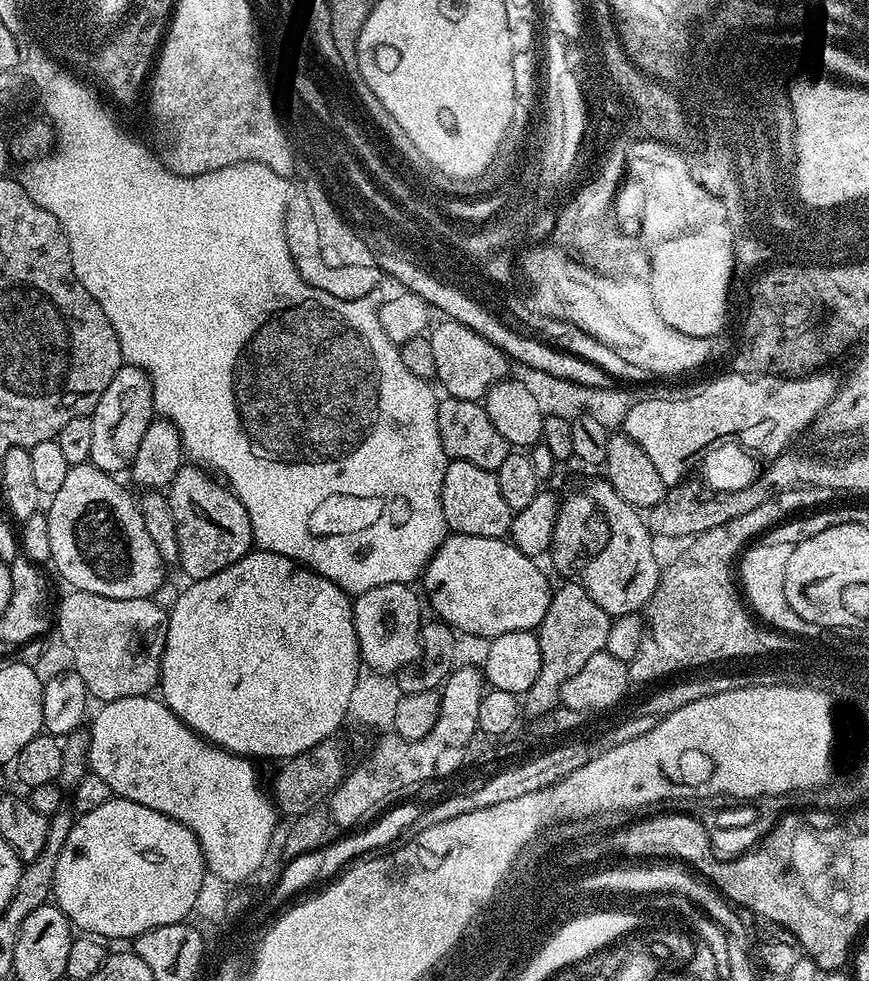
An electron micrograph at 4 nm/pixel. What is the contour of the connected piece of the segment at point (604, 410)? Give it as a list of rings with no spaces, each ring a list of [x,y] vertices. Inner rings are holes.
[[[513,363],[509,367],[509,375],[511,379],[521,382],[522,386],[525,386],[526,390],[533,395],[538,410],[543,412],[544,416],[566,418],[567,420],[588,416],[597,419],[602,426],[606,426],[610,430],[619,429],[623,425],[627,414],[634,408],[638,399],[636,394],[618,390],[618,388],[582,386],[580,383],[555,378],[552,374],[542,370],[534,370],[524,364]]]

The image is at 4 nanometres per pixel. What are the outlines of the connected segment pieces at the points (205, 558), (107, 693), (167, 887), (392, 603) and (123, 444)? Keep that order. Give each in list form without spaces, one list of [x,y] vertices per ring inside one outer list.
[[[181,466],[178,474],[172,479],[172,483],[166,489],[166,495],[170,502],[170,510],[174,512],[174,526],[178,532],[178,554],[180,555],[179,571],[188,575],[189,581],[210,578],[218,574],[226,566],[238,562],[253,547],[252,527],[250,516],[246,514],[246,506],[232,489],[225,486],[215,475],[209,474],[199,466]]]
[[[69,591],[69,596],[60,604],[60,612],[55,613],[54,624],[58,636],[65,640],[74,654],[73,669],[79,683],[84,685],[85,693],[99,702],[130,698],[131,696],[149,695],[160,682],[160,659],[164,653],[166,630],[168,629],[168,612],[155,599],[134,598],[119,600],[106,598],[102,594]]]
[[[119,798],[102,802],[102,806],[98,806],[98,810],[85,812],[79,819],[73,823],[72,828],[68,832],[66,846],[62,846],[60,857],[54,870],[54,882],[52,883],[54,903],[56,907],[68,915],[69,924],[79,929],[81,933],[91,934],[96,938],[109,936],[112,940],[124,940],[127,936],[135,938],[146,930],[154,930],[158,926],[170,926],[171,924],[187,921],[189,919],[188,915],[190,917],[193,915],[196,899],[206,879],[206,869],[200,843],[192,831],[186,826],[179,824],[174,818],[170,818],[166,814],[158,814],[158,810],[150,810],[138,802],[130,802],[129,800],[121,800]]]
[[[393,582],[386,586],[374,586],[374,590],[366,590],[352,600],[352,617],[360,659],[373,673],[395,674],[420,657],[422,600],[418,592],[417,596],[407,583]]]
[[[125,363],[118,374],[114,374],[110,386],[106,386],[90,415],[94,426],[90,463],[103,472],[127,473],[134,462],[134,454],[138,454],[138,445],[154,419],[152,384],[146,373],[133,364]]]

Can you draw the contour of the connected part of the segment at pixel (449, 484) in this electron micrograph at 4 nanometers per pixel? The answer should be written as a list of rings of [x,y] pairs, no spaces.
[[[449,460],[442,478],[442,514],[449,529],[462,536],[478,538],[504,538],[512,531],[513,511],[506,506],[502,490],[498,490],[498,478],[494,472],[482,470],[470,462]]]

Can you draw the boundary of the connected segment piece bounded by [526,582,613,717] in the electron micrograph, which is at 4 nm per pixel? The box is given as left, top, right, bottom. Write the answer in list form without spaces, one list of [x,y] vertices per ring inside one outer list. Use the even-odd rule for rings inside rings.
[[[575,582],[561,583],[561,588],[557,587],[552,593],[552,601],[550,602],[550,610],[546,610],[546,618],[542,618],[538,635],[540,638],[540,649],[542,650],[542,670],[538,674],[538,678],[534,682],[534,686],[530,686],[530,690],[526,694],[526,708],[532,711],[533,717],[541,716],[544,712],[550,711],[553,707],[560,704],[560,691],[564,683],[571,676],[578,674],[578,670],[582,670],[582,666],[586,666],[586,662],[590,662],[590,658],[594,658],[594,654],[605,651],[606,638],[610,634],[610,626],[613,617],[608,616],[590,594]]]

